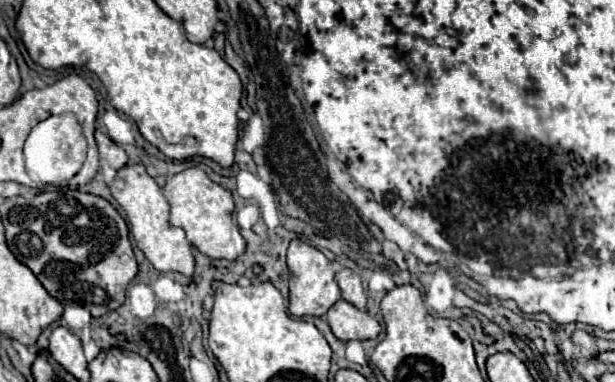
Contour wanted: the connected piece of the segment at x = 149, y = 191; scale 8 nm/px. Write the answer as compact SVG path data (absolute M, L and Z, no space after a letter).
M142 164L120 168L114 184L110 186L110 192L116 198L116 202L122 206L136 246L144 252L144 256L150 260L150 264L158 272L180 272L184 276L192 276L192 272L194 272L192 244L186 240L186 234L182 228L176 228L168 222L168 202L160 190L160 186L154 182L154 178L148 176L146 168Z

